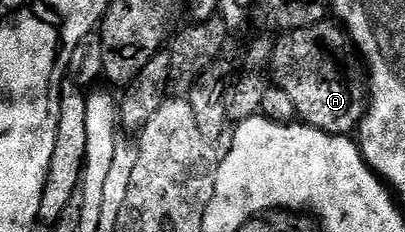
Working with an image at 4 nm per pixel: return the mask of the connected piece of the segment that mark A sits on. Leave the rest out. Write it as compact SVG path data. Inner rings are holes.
M323 22L304 30L279 35L274 46L274 56L271 58L270 72L276 87L292 97L301 123L333 136L350 136L366 113L368 84L364 79L364 65L361 59L354 57L356 49L345 27L338 22L330 23Z

